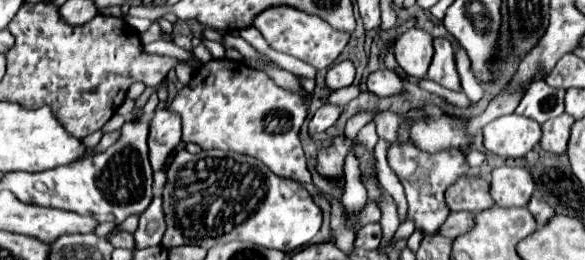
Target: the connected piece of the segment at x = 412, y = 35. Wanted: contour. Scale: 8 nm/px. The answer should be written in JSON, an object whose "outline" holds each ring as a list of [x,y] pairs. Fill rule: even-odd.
{"outline":[[[411,28],[395,42],[397,64],[415,78],[423,78],[433,56],[433,36],[421,28]]]}

